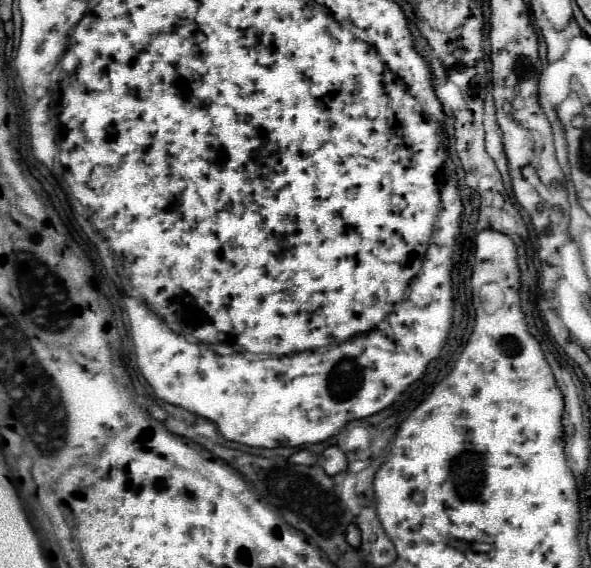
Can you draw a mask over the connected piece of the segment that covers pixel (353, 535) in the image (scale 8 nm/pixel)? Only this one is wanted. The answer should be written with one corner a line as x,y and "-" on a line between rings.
355,524
347,526
345,538
347,538
347,544
349,544
351,548
355,548
355,550
359,550
359,548
361,548
361,532
359,532
359,528
357,528

